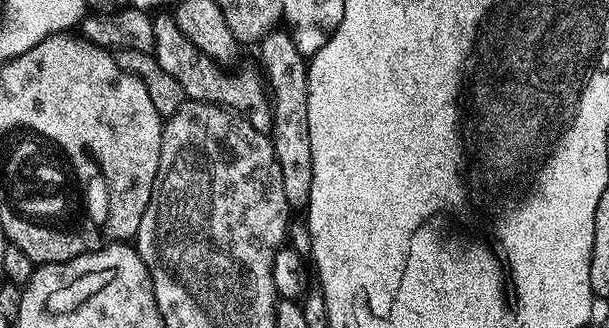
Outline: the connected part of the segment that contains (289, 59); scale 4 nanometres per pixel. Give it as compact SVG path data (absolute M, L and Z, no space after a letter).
M274 29L259 40L261 47L260 68L263 70L263 79L267 84L268 94L271 96L273 118L271 120L271 138L275 157L279 161L279 169L283 169L283 193L287 193L287 201L294 212L304 212L309 206L311 197L311 137L307 129L307 93L309 92L309 68L306 56L299 53L295 41L289 36L288 30Z

